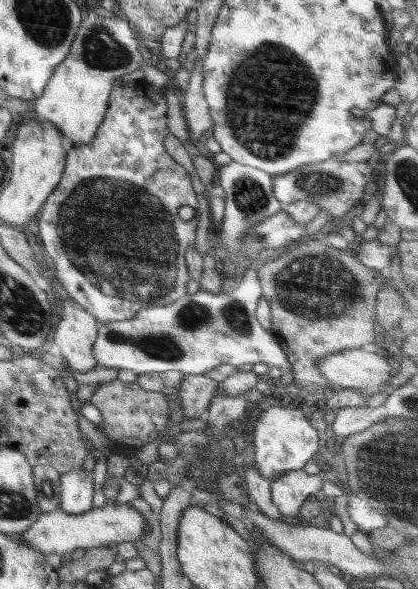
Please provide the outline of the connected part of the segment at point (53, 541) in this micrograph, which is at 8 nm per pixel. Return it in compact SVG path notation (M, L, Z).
M106 503L97 509L90 509L80 515L66 514L59 508L55 511L43 512L35 523L25 529L19 539L22 544L28 544L30 548L42 552L42 554L60 554L71 552L77 548L96 548L118 544L128 541L142 540L150 531L146 517L142 512L136 511L132 503Z

